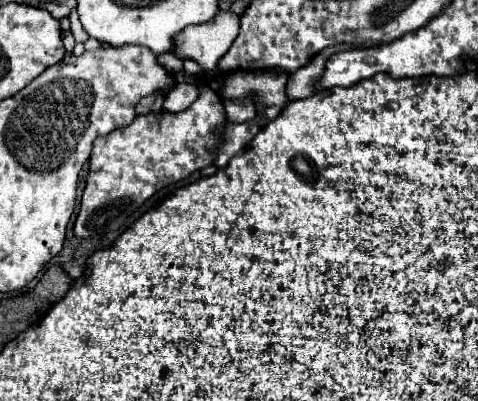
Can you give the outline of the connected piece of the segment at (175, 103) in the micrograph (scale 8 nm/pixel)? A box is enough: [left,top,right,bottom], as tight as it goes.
[163,83,199,113]

